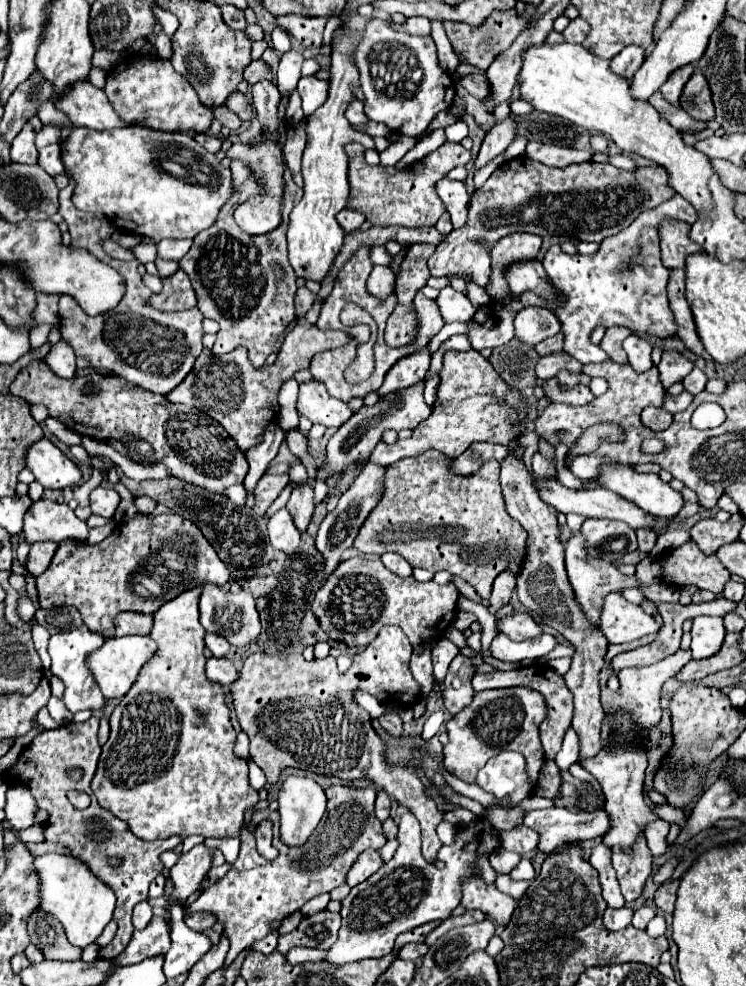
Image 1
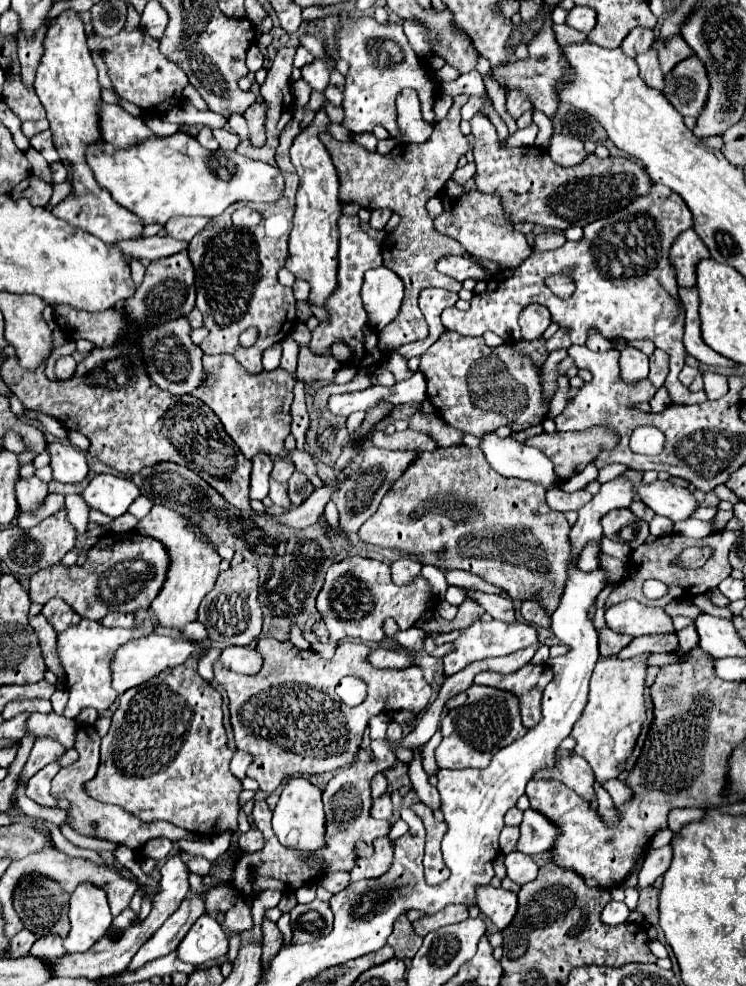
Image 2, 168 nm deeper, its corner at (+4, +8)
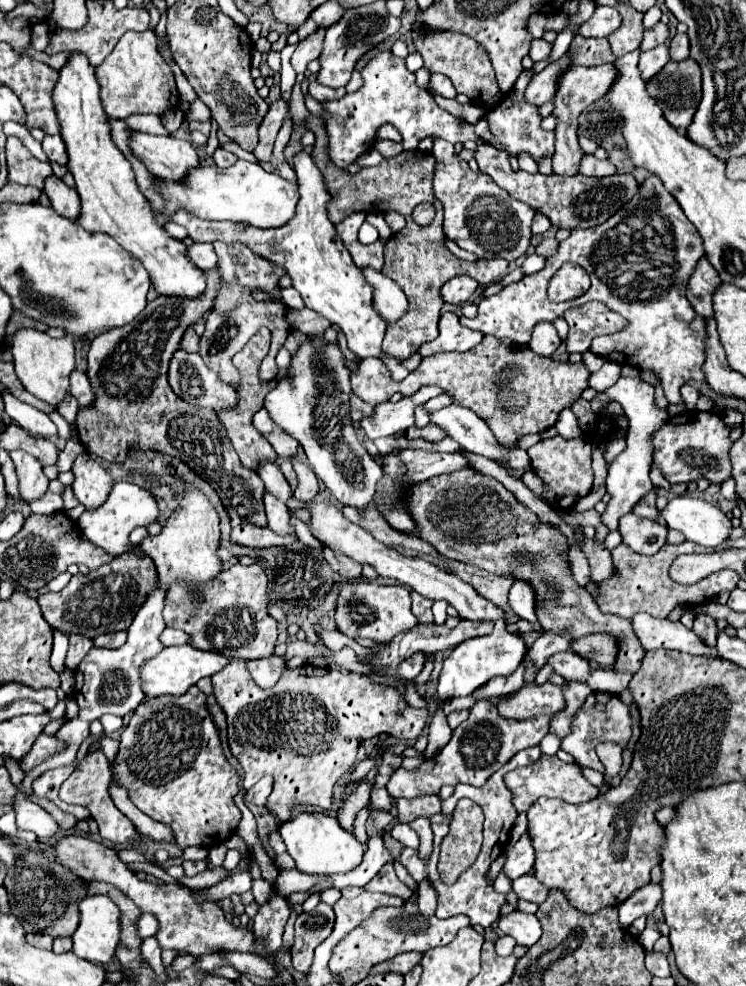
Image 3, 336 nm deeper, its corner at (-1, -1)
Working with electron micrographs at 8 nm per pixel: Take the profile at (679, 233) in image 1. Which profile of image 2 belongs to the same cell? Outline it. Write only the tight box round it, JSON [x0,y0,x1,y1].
[669,228,709,286]

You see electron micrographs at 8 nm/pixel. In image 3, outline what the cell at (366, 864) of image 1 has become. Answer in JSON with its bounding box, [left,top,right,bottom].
[364,863,414,901]

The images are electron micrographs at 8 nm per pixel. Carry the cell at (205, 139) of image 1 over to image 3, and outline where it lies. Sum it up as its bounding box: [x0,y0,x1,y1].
[214,149,238,167]

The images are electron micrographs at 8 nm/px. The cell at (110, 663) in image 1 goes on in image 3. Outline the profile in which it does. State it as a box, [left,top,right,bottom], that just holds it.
[142,645,228,697]

